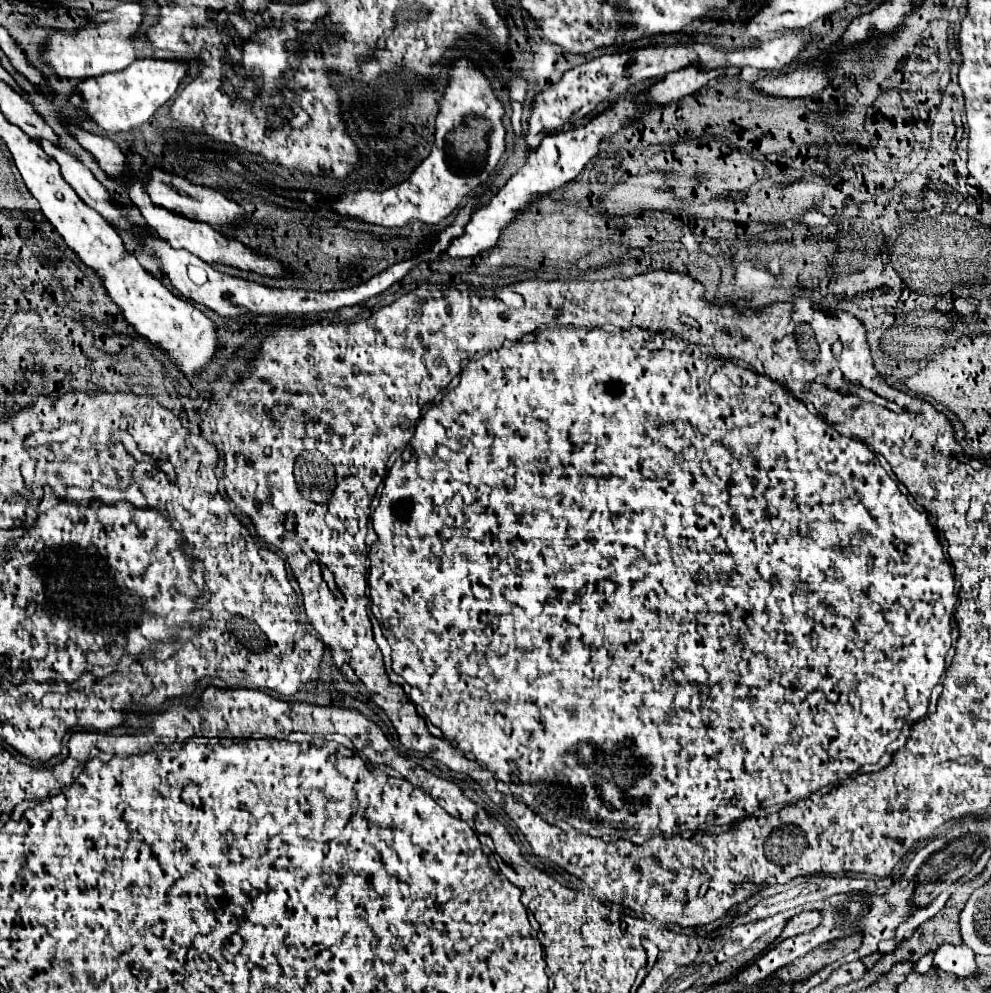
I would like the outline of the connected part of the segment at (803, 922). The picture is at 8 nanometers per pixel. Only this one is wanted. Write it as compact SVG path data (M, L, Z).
M801 911L801 913L797 913L795 917L791 917L791 919L787 921L785 929L781 931L781 935L775 940L774 945L780 943L783 939L793 937L793 935L811 931L811 929L819 923L819 917L821 917L819 911Z

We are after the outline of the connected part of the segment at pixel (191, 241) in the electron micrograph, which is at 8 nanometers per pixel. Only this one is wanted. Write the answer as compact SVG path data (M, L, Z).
M131 179L131 185L127 187L127 191L129 191L129 199L141 209L147 225L151 229L155 229L157 233L161 233L161 237L165 237L165 241L169 241L169 245L173 245L177 249L187 249L189 253L197 255L205 263L219 261L219 263L225 263L225 265L233 265L233 267L239 267L239 269L245 269L245 271L255 271L259 275L269 275L269 277L283 277L285 275L285 269L279 261L269 259L269 257L259 257L253 251L249 251L245 245L241 245L239 241L221 237L213 227L209 227L201 221L191 221L177 211L169 211L161 205L151 203L149 197L145 197L145 191L141 189L141 179Z

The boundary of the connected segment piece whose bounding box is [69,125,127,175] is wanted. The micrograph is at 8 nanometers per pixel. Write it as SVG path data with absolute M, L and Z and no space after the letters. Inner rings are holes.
M69 125L69 131L75 135L75 139L83 149L95 155L101 169L105 169L109 175L121 175L123 171L127 171L123 151L109 137L87 133L75 125Z

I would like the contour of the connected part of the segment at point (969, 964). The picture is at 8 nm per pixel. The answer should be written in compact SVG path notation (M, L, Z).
M941 945L935 951L933 957L933 965L943 969L943 971L951 971L955 975L973 975L975 969L975 953L967 947L967 945Z

